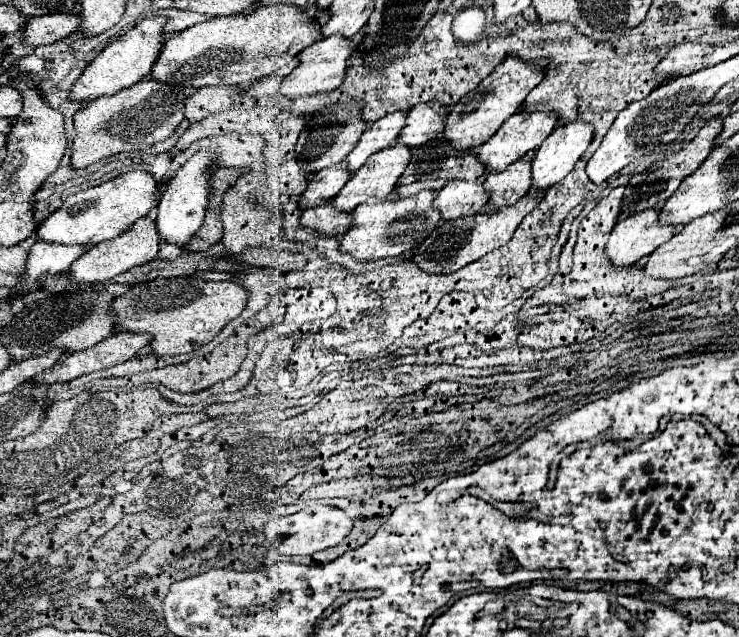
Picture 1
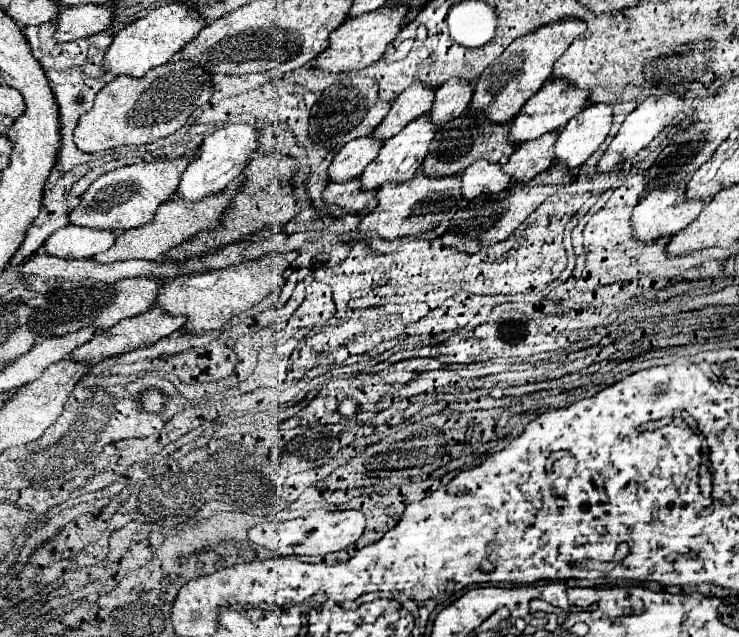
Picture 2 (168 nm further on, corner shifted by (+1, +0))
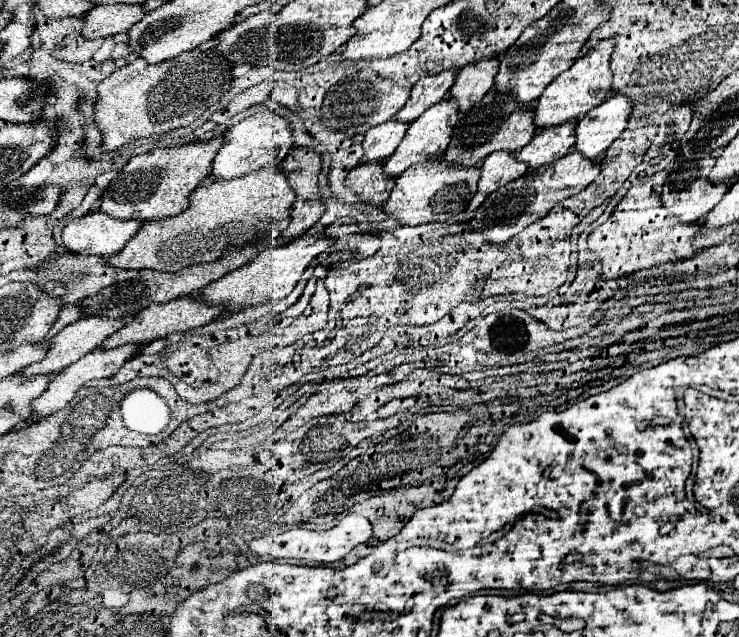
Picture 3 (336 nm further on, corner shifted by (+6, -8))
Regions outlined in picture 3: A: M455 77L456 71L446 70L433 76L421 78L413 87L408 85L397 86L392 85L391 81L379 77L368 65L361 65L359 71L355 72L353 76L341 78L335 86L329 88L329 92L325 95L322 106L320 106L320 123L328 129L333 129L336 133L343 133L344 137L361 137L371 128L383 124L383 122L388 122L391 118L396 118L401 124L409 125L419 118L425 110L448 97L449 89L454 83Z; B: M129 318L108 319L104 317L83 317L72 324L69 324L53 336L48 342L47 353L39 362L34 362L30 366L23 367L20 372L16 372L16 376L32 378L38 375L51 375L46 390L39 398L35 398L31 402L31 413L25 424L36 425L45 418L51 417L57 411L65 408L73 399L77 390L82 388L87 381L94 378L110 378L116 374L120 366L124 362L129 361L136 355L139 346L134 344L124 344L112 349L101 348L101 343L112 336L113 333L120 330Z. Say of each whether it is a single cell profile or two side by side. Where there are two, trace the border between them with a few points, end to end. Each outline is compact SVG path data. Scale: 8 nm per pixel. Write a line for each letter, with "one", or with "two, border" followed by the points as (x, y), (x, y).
A: two, border (411, 87), (408, 97), (394, 117)
B: two, border (99, 347), (85, 353), (74, 362), (51, 375)

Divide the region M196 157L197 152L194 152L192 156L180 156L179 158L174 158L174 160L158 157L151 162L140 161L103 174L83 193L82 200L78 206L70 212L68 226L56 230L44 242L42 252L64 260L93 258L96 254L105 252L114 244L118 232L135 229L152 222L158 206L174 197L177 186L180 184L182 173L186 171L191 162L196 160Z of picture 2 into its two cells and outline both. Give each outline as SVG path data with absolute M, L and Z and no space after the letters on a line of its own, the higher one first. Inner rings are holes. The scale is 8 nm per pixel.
M197 152L174 160L158 157L151 162L140 161L103 174L83 193L78 206L70 212L69 224L121 232L152 222L158 206L174 197L182 173L196 157Z
M69 224L56 230L45 242L42 252L64 260L93 258L111 248L118 232Z

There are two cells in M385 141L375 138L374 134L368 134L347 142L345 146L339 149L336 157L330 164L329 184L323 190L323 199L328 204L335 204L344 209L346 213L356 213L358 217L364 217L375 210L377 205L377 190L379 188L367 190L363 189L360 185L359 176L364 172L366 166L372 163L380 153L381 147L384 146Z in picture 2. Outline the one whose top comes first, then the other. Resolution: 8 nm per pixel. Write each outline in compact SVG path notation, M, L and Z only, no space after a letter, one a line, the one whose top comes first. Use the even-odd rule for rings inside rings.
M373 133L347 142L329 166L329 183L343 184L358 179L366 166L377 158L384 144L385 141L375 138Z
M357 179L343 184L332 182L323 190L323 199L326 203L338 205L346 213L356 213L361 218L375 210L378 189L363 189Z

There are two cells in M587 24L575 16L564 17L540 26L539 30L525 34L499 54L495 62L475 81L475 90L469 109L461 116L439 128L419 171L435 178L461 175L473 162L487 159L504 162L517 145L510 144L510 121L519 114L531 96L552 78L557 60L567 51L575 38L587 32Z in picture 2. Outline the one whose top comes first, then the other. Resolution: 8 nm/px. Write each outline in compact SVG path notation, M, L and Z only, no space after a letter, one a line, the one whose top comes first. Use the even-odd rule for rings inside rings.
M575 16L564 17L540 26L539 30L525 34L499 54L495 62L475 81L475 90L469 109L482 111L491 122L510 123L531 96L552 78L557 60L567 51L575 38L587 32L587 24Z
M467 109L458 118L447 122L444 128L439 128L419 171L435 178L443 178L453 174L461 175L470 164L479 159L504 162L517 148L517 145L510 144L509 129L510 123L491 122L485 112Z

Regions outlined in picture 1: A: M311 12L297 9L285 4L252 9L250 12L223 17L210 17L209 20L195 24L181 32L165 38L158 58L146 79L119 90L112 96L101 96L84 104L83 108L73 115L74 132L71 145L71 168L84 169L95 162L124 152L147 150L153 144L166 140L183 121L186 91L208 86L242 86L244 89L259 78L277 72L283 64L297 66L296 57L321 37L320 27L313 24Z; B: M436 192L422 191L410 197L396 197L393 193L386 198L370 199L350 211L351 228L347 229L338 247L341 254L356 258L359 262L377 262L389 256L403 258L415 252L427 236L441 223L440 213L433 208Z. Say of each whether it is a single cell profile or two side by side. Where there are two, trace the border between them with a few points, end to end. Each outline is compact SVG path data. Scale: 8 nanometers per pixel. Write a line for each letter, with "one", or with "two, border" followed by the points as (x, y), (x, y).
A: two, border (147, 78), (161, 81), (171, 86), (181, 86), (186, 90)
B: one

